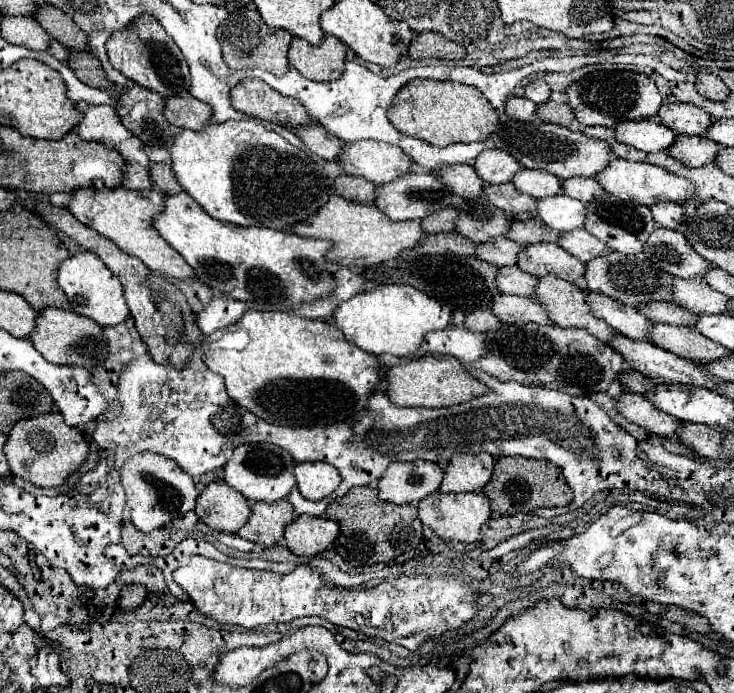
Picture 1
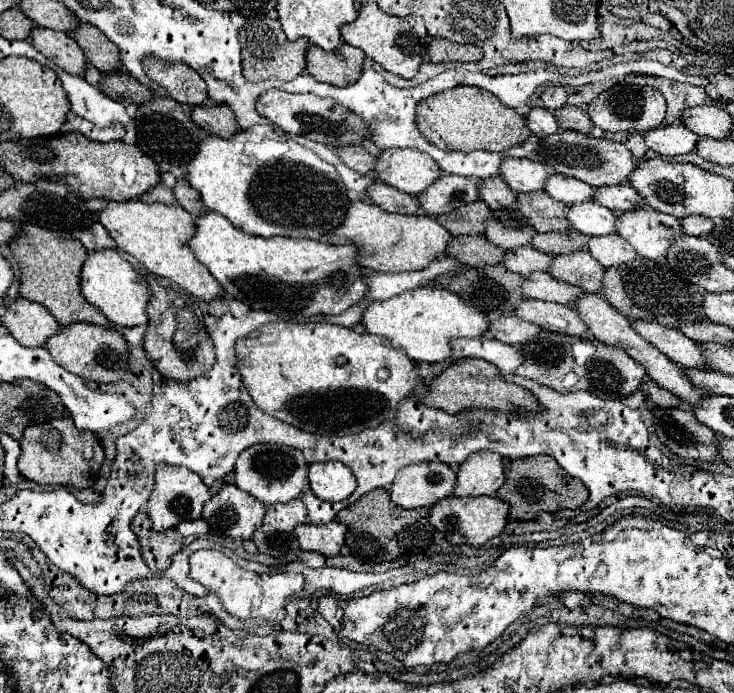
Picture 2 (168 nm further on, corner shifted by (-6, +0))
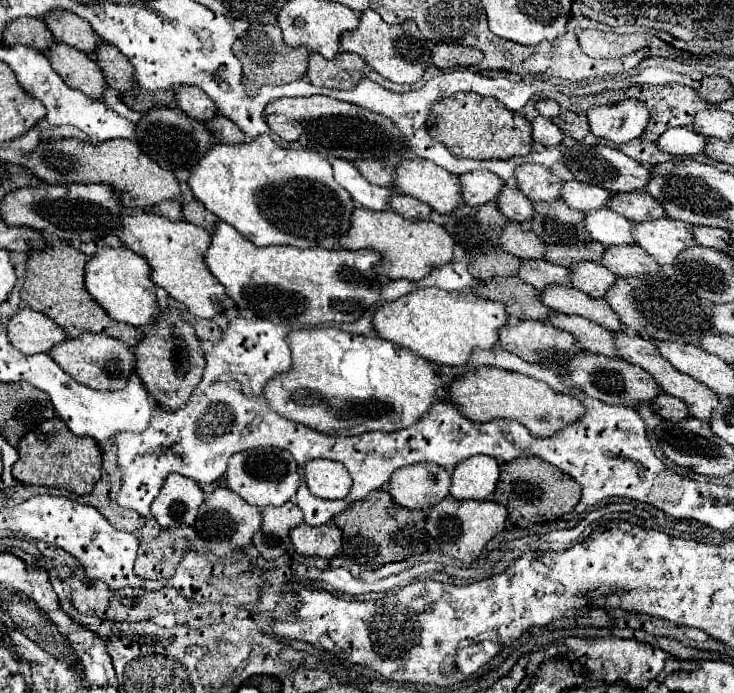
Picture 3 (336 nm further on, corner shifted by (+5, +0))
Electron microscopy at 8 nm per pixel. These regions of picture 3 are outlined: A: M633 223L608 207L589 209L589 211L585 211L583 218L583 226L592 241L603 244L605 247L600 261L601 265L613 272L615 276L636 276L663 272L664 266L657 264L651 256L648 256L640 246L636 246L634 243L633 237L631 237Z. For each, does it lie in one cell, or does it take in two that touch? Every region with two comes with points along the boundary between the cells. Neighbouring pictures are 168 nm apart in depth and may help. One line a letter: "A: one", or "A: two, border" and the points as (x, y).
A: two, border (634, 243), (610, 244), (605, 247)

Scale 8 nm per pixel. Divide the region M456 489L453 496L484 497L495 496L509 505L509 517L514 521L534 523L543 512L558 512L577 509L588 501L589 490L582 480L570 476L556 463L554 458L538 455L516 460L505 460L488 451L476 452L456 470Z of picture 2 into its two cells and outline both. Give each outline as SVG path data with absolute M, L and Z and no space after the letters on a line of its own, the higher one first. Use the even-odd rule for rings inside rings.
M488 451L471 454L456 470L456 489L453 496L495 496L504 484L504 462L502 456Z
M538 455L504 462L505 479L495 497L509 505L509 517L514 521L534 523L543 512L558 512L564 509L577 509L588 501L589 490L582 480L570 476L556 463L554 458Z

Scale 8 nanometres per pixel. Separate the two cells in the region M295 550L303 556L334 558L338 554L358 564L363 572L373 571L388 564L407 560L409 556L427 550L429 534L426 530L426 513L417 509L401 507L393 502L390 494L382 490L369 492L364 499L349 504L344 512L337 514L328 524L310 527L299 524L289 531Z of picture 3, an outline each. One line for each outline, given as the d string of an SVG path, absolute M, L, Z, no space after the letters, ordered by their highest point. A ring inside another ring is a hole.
M385 489L369 492L364 499L349 504L349 507L332 518L331 522L341 529L340 553L358 564L363 572L376 570L388 562L407 560L409 556L427 550L429 534L426 530L426 513L401 507L393 502Z
M330 522L320 527L299 524L289 531L295 550L303 556L321 556L334 558L340 554L342 547L341 529Z

